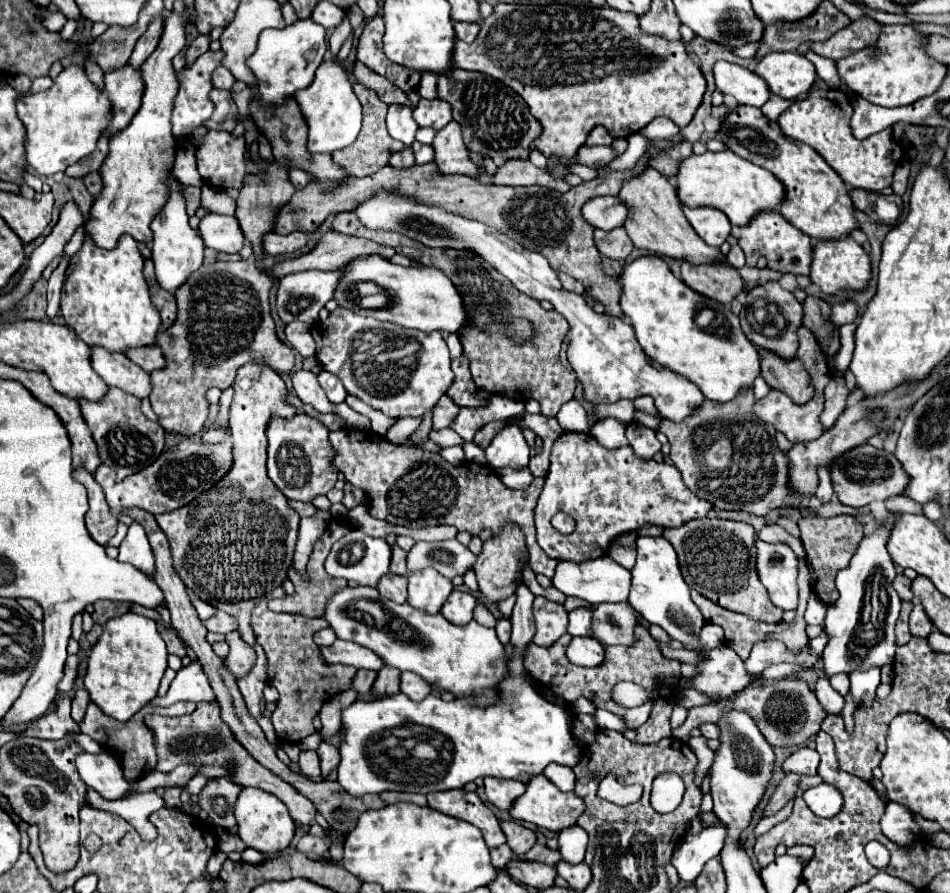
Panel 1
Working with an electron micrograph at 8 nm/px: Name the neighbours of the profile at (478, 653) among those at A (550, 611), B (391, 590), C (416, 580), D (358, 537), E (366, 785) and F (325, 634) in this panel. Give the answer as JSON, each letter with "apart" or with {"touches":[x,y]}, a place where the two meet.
{"A":"apart","B":{"touches":[388,598]},"C":{"touches":[421,609]},"D":{"touches":[366,585]},"E":{"touches":[495,688]},"F":{"touches":[333,631]}}

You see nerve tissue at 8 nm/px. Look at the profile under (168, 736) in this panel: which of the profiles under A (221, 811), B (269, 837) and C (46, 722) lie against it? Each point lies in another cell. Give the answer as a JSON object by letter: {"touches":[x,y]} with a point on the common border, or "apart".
{"A":{"touches":[235,781]},"B":{"touches":[275,796]},"C":"apart"}

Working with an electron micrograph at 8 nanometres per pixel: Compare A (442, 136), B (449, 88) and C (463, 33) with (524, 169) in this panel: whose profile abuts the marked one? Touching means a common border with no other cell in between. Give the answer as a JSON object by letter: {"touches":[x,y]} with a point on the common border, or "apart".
{"A":{"touches":[479,172]},"B":{"touches":[511,159]},"C":"apart"}

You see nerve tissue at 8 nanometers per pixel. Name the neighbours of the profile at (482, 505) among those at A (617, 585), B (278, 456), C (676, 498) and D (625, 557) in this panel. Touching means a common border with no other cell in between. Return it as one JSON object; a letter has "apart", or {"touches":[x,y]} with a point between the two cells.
{"A":{"touches":[554,570]},"B":{"touches":[334,451]},"C":{"touches":[535,527]},"D":"apart"}

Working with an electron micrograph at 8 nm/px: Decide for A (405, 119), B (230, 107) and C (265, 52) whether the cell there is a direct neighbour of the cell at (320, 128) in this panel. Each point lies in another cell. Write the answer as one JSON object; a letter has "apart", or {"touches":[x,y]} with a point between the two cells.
{"A":"apart","B":"apart","C":{"touches":[312,80]}}

